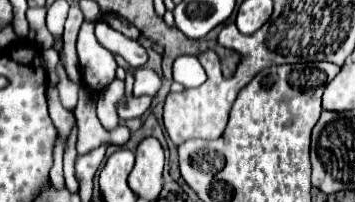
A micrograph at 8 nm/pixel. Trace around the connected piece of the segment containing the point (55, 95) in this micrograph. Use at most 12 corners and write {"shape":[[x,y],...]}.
{"shape":[[57,87],[47,89],[49,115],[67,139],[75,117],[61,105]]}

